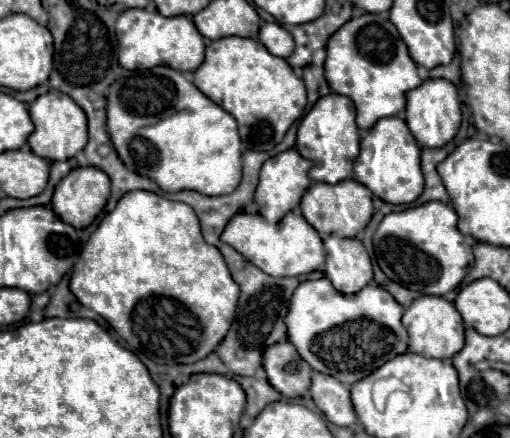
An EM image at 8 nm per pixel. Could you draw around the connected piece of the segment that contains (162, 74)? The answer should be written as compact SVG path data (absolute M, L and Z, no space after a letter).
M168 66L124 72L108 90L108 134L128 170L154 180L164 192L196 190L206 196L222 196L236 190L242 178L242 152L236 120L206 98L182 72Z

